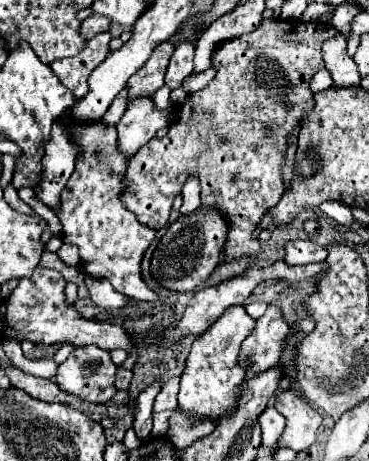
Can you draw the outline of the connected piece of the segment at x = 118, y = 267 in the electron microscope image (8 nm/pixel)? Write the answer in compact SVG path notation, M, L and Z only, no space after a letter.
M93 123L93 127L81 131L83 155L77 159L75 173L69 177L69 183L61 193L61 215L57 215L63 225L63 243L77 245L81 269L93 277L107 279L115 291L133 299L157 301L157 295L143 283L139 269L141 257L153 241L155 231L141 225L119 201L119 193L123 191L121 175L125 173L127 159L113 149L115 137L115 127L105 127L103 123Z

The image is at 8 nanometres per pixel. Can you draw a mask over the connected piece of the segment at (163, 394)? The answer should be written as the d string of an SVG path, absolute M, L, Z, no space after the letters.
M179 377L169 379L163 385L163 389L159 391L159 395L155 397L153 411L159 413L159 411L173 411L173 409L177 409L177 391L179 391Z

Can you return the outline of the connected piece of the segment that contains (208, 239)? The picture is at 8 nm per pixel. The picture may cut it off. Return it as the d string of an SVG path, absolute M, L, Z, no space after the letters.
M197 209L189 217L179 217L169 225L159 241L159 251L153 253L151 273L153 279L169 291L193 291L201 285L221 261L221 243L225 243L225 221L213 211Z

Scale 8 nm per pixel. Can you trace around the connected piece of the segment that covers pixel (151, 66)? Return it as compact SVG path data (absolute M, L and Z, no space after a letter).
M169 41L161 43L153 51L153 57L147 61L147 65L143 65L135 75L129 77L129 81L127 81L127 93L129 93L127 101L133 101L137 97L153 97L153 93L165 85L163 77L165 77L167 63L173 55L173 49L175 49L173 43L169 43Z

